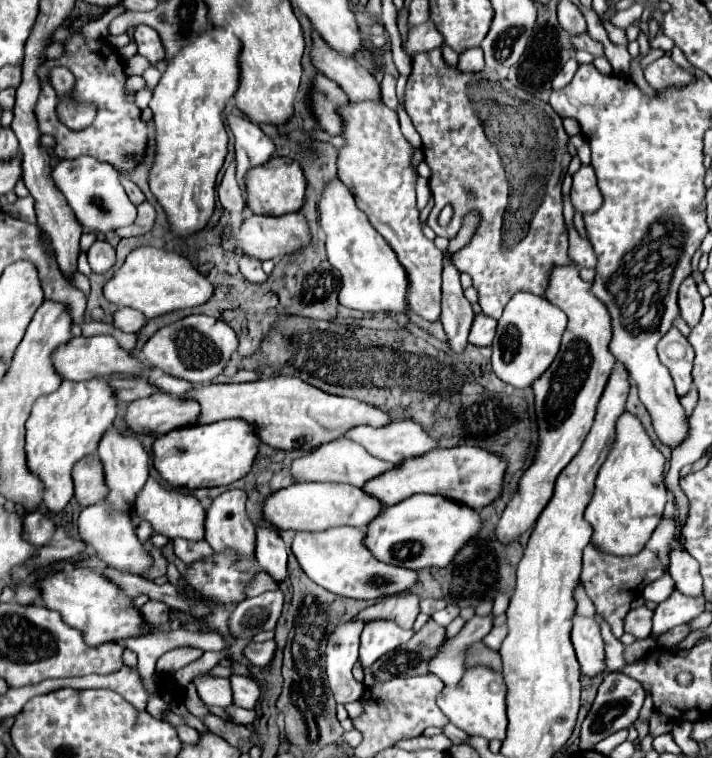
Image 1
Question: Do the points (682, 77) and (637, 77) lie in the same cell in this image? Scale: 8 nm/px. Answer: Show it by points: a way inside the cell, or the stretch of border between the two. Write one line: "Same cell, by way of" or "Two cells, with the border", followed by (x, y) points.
Two cells, with the border (644, 70), (644, 76), (648, 84), (650, 84), (650, 86), (657, 91)

